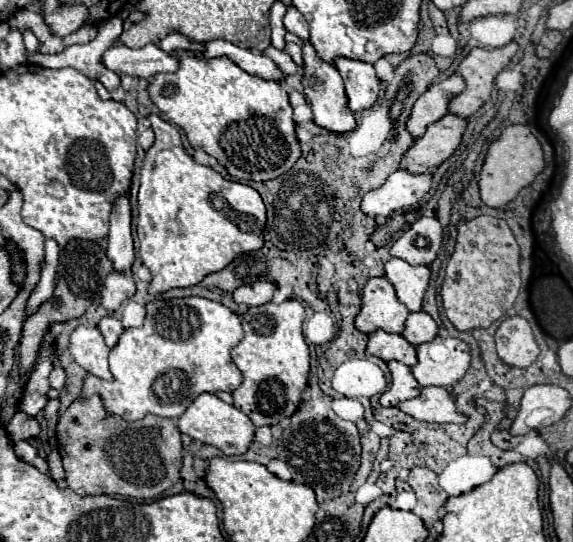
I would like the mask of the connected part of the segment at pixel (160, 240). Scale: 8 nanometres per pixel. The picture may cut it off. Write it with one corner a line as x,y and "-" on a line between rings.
150,114
148,118
152,122
152,130
156,132
156,142
150,150
146,150
146,158
140,170
136,232
140,240
138,256
142,258
142,264
152,272
148,292
150,296
158,296
172,288
196,286
208,274
226,268
236,256
260,250
260,246
264,246
262,230
266,224
266,208
254,188
238,182
228,182
212,168
194,162
192,156
184,150
180,134
172,124
168,124
158,114

